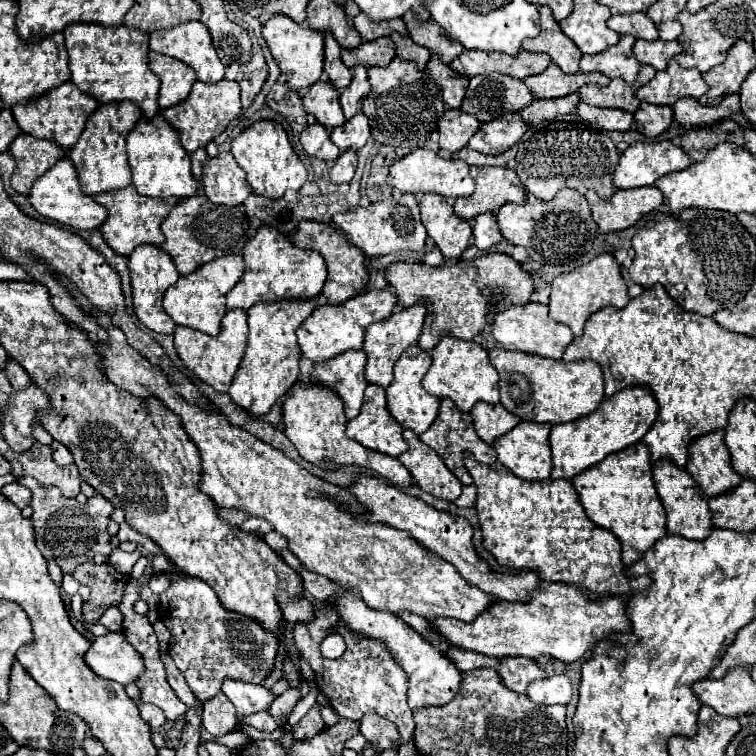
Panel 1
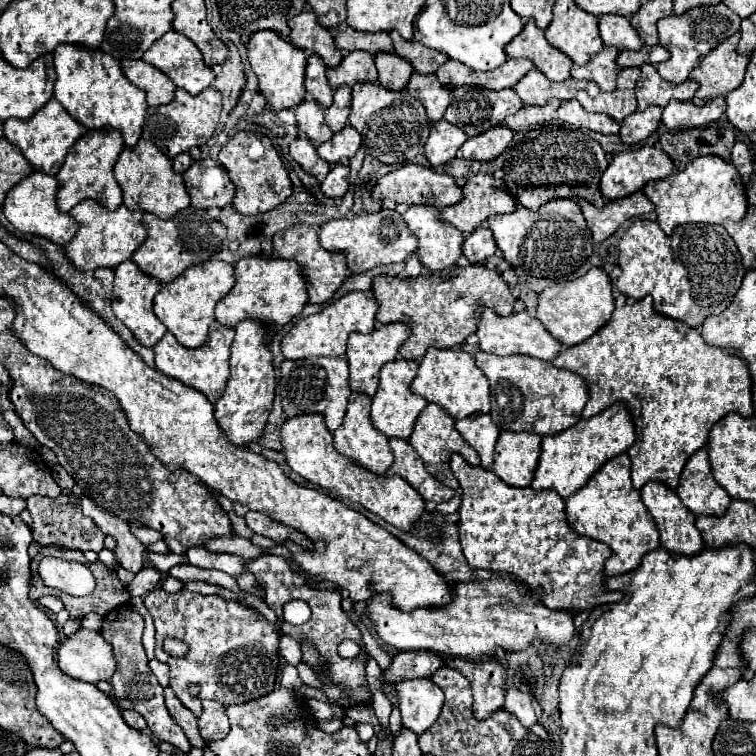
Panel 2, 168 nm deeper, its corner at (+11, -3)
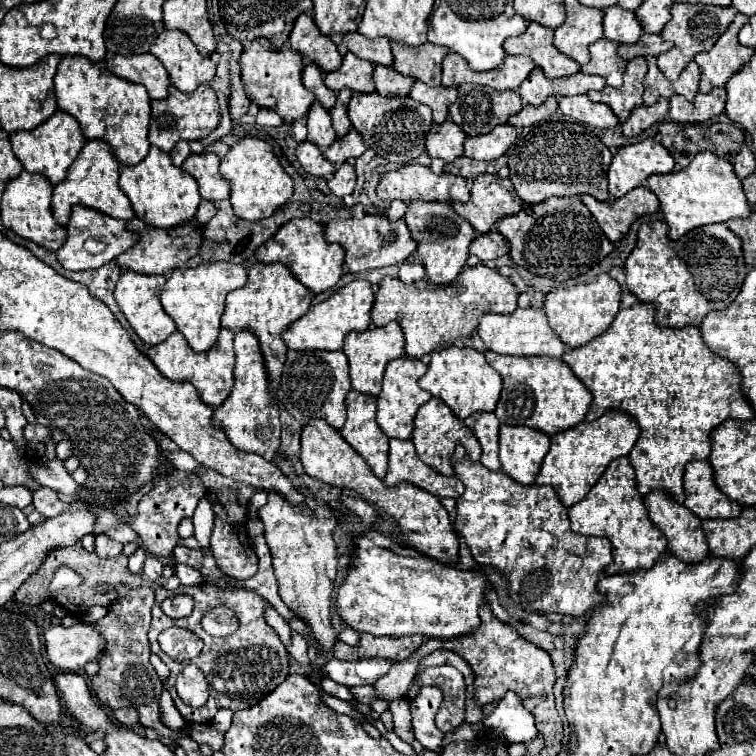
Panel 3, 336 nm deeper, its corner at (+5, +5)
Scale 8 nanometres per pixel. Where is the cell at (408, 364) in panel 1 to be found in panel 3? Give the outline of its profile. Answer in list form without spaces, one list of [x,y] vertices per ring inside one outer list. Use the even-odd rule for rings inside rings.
[[[401,356],[387,364],[385,378],[383,378],[383,390],[377,396],[377,424],[389,438],[407,440],[413,432],[413,418],[417,410],[431,398],[429,392],[421,390],[417,380],[425,374],[427,366],[421,360],[413,360],[409,356]]]

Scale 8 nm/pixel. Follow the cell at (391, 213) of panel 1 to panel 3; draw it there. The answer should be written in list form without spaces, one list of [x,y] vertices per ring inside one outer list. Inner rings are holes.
[[[365,214],[361,220],[355,220],[355,218],[331,220],[325,226],[325,240],[343,246],[345,268],[347,268],[347,272],[353,272],[353,274],[373,270],[373,268],[391,266],[391,264],[401,264],[417,248],[417,244],[411,240],[411,234],[409,234],[407,224],[403,220],[391,222],[385,216],[371,216],[371,214]]]

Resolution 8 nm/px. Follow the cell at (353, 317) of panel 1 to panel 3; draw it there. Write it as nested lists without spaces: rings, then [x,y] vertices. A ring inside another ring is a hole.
[[[353,280],[351,284],[331,294],[327,300],[315,304],[307,314],[291,322],[291,326],[285,328],[281,338],[287,348],[299,350],[299,352],[303,350],[341,350],[343,340],[349,332],[363,332],[369,328],[371,306],[373,306],[371,284],[367,280]]]

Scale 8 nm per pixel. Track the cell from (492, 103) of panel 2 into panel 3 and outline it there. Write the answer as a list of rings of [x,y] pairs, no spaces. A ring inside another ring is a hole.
[[[463,84],[463,86],[459,86],[457,100],[449,108],[449,116],[467,136],[479,136],[479,134],[491,132],[493,126],[507,124],[507,118],[511,114],[517,114],[521,108],[523,108],[521,96],[513,90],[499,92],[489,86],[481,86],[481,84]]]

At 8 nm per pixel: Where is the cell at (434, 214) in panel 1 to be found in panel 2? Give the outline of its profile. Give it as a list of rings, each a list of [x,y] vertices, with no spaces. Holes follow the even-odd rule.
[[[409,206],[403,214],[409,230],[419,240],[419,260],[431,272],[445,270],[463,254],[463,232],[441,220],[435,206]]]

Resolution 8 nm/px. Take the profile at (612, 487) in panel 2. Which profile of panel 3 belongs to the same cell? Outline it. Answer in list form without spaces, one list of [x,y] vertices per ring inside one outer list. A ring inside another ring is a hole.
[[[627,456],[613,460],[591,492],[569,508],[569,522],[571,530],[577,534],[605,536],[611,542],[613,562],[605,568],[605,574],[625,574],[637,568],[651,568],[667,546],[667,540],[647,516],[643,496],[637,492],[635,472]]]

